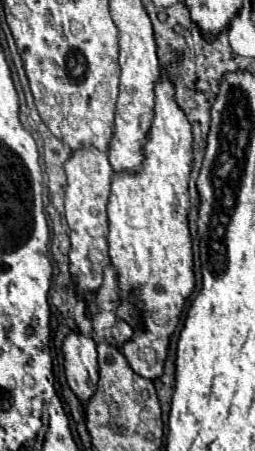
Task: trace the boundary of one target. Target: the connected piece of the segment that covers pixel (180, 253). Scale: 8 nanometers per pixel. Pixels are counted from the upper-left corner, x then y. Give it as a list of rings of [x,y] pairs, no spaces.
[[[159,79],[155,87],[155,117],[149,131],[149,141],[145,145],[145,163],[143,171],[137,175],[115,175],[111,181],[111,197],[107,205],[109,213],[109,257],[113,269],[117,271],[119,285],[119,305],[117,317],[133,327],[133,337],[121,345],[121,353],[125,355],[129,367],[151,381],[163,375],[167,349],[173,331],[179,325],[179,317],[183,313],[185,301],[195,289],[193,275],[193,245],[189,231],[189,173],[193,163],[193,133],[185,113],[173,101],[173,85],[167,79]]]

